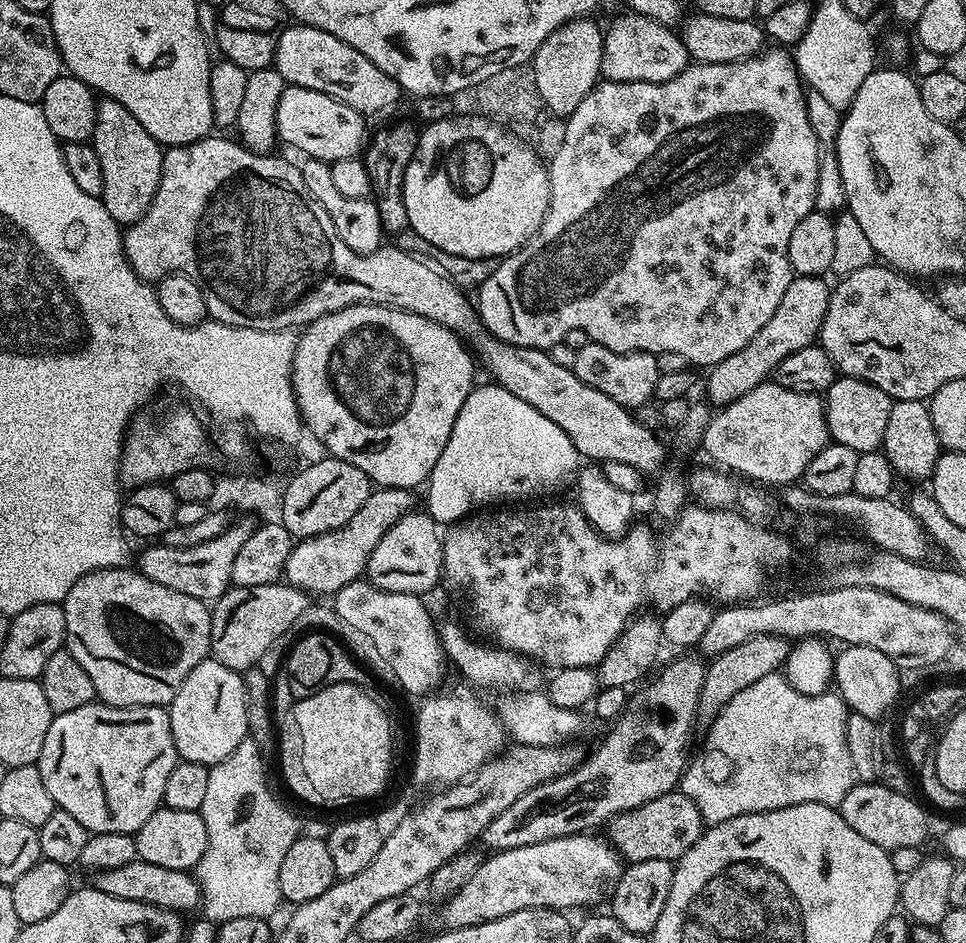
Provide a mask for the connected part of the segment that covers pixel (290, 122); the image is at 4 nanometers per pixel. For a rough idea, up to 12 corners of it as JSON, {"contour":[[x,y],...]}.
{"contour":[[285,87],[276,134],[305,157],[360,156],[365,117],[318,90]]}

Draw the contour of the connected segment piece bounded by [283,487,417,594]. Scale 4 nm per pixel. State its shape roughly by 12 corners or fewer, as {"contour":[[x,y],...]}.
{"contour":[[377,487],[341,528],[299,539],[285,581],[335,594],[367,573],[406,488]]}

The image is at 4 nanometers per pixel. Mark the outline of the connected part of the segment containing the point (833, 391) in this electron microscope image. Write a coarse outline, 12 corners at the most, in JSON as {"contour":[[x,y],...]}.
{"contour":[[841,375],[823,393],[828,435],[858,454],[884,443],[893,399]]}

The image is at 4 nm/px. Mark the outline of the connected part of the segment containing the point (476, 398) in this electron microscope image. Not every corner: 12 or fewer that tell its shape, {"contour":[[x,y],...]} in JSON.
{"contour":[[499,384],[473,387],[426,481],[453,524],[569,487],[579,452]]}

